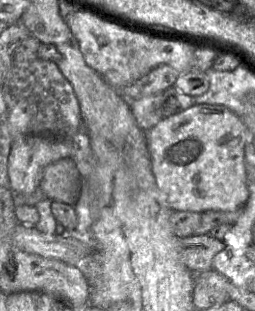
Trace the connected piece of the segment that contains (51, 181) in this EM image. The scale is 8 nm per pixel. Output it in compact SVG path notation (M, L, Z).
M72 157L61 158L48 165L39 188L48 199L75 207L82 192L82 177Z

